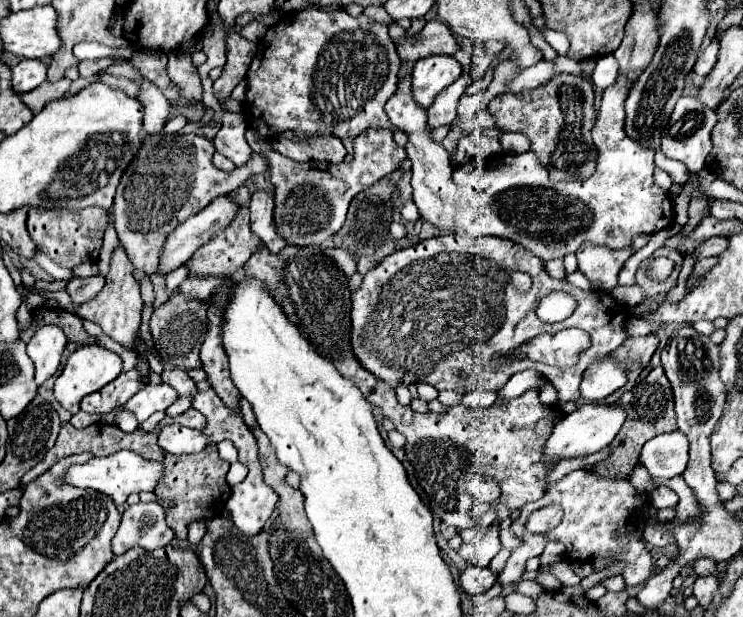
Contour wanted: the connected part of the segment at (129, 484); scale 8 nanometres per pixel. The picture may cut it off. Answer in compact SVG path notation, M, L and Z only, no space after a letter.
M119 450L111 456L105 458L91 458L85 464L71 466L69 472L65 474L65 482L73 486L83 486L83 488L93 488L97 492L107 494L115 504L123 504L129 494L133 492L153 492L155 486L161 482L165 470L161 462L155 460L145 460L137 452L131 450Z

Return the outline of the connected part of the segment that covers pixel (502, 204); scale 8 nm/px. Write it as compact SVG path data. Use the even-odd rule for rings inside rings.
M617 76L615 84L605 88L597 122L591 130L593 142L597 146L597 166L587 180L571 182L551 182L547 170L539 164L533 152L523 154L499 154L489 158L485 164L469 164L453 170L453 182L457 184L457 224L471 236L499 236L513 240L533 252L543 260L563 258L569 252L575 252L581 242L589 240L611 250L631 248L633 238L639 234L655 234L665 230L673 222L671 198L661 190L653 180L653 152L643 150L635 140L625 134L625 100L629 94L631 80L627 76Z

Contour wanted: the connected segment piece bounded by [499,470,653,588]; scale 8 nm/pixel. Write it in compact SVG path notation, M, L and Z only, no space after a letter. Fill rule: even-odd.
M575 470L567 476L563 476L561 480L557 480L555 484L551 484L545 492L545 496L537 502L529 502L521 508L519 518L511 524L513 534L521 540L521 544L517 546L517 550L511 552L503 572L499 574L499 582L501 584L513 584L521 580L521 574L525 572L525 562L533 556L541 556L543 548L549 542L561 542L565 546L565 554L563 560L567 562L591 562L595 558L607 558L607 568L617 564L617 562L625 562L625 570L623 570L623 578L625 578L625 586L639 586L643 582L647 582L647 578L653 572L653 554L647 550L645 542L641 540L641 536L637 536L633 532L633 522L635 518L643 516L645 510L649 508L649 500L643 492L637 492L637 488L633 488L633 484L627 478L607 478L607 476L597 476L595 472L589 470ZM547 504L559 504L563 508L563 520L561 524L547 532L547 534L529 534L525 530L525 520L533 510L539 510ZM629 526L629 534L627 534L627 542L623 542L621 538L621 530Z

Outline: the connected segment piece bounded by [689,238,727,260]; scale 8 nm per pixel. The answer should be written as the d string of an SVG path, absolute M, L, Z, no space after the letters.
M709 238L709 240L705 240L705 242L703 242L693 254L689 254L689 256L695 258L695 260L703 260L703 258L709 258L709 256L717 256L721 250L727 248L725 242L727 242L725 238Z

